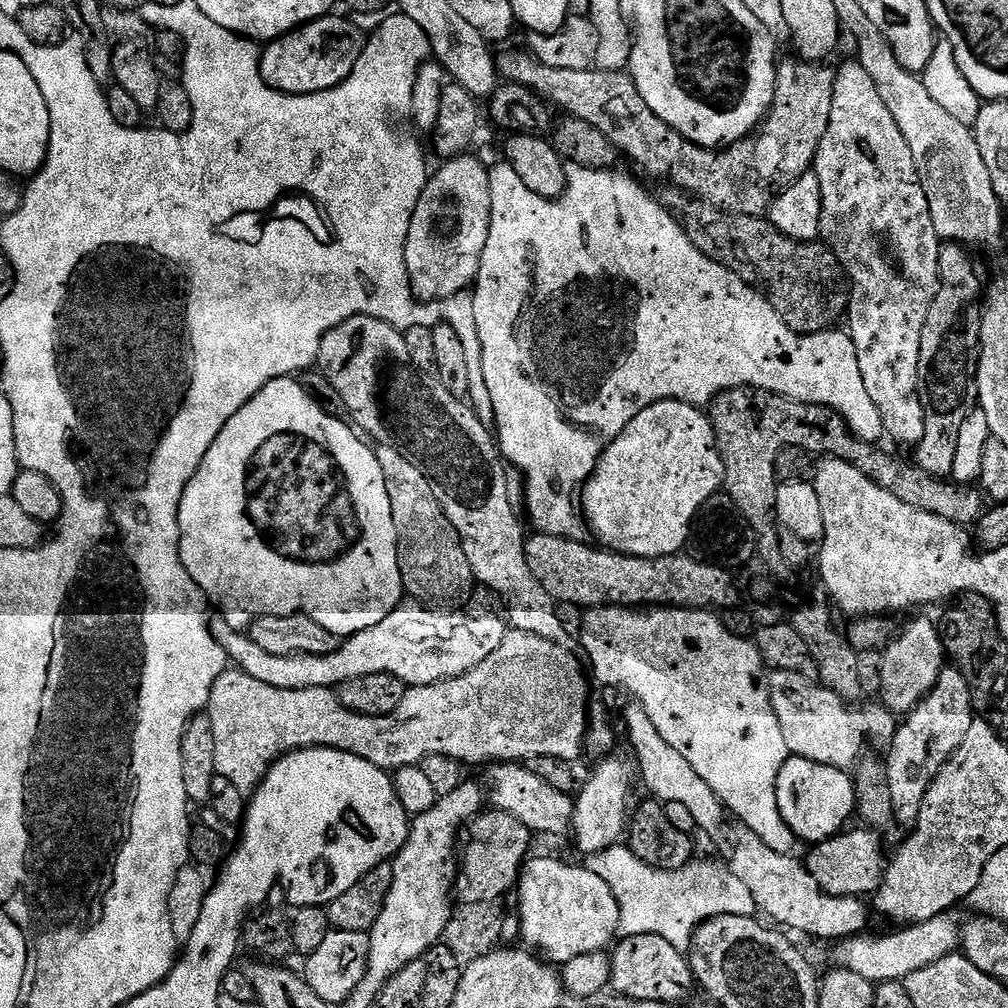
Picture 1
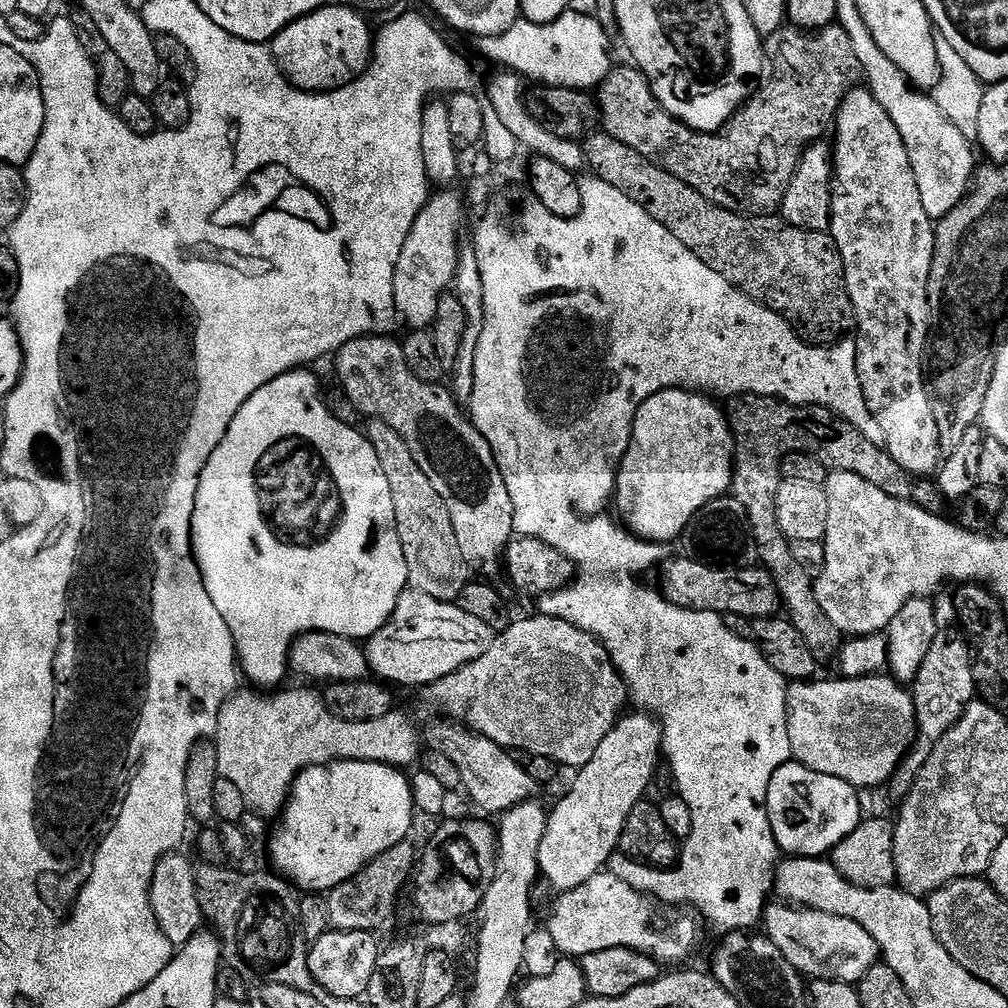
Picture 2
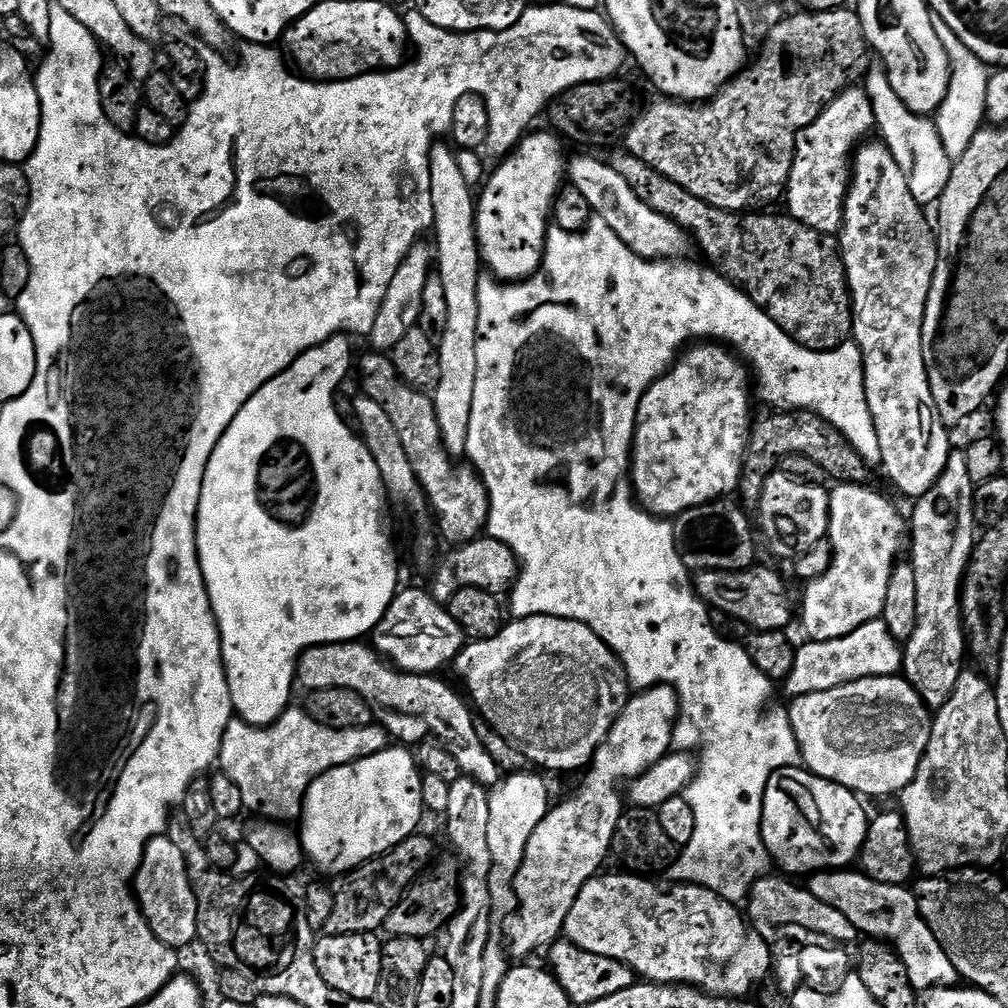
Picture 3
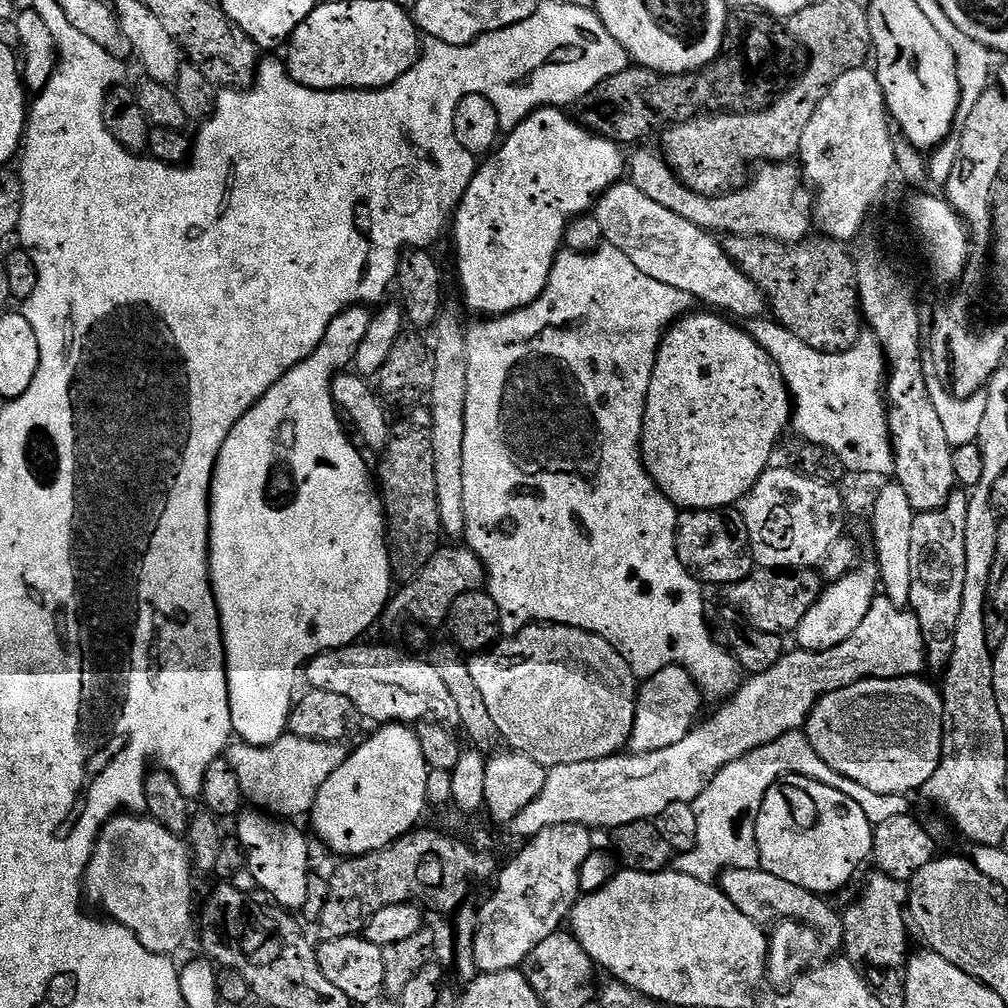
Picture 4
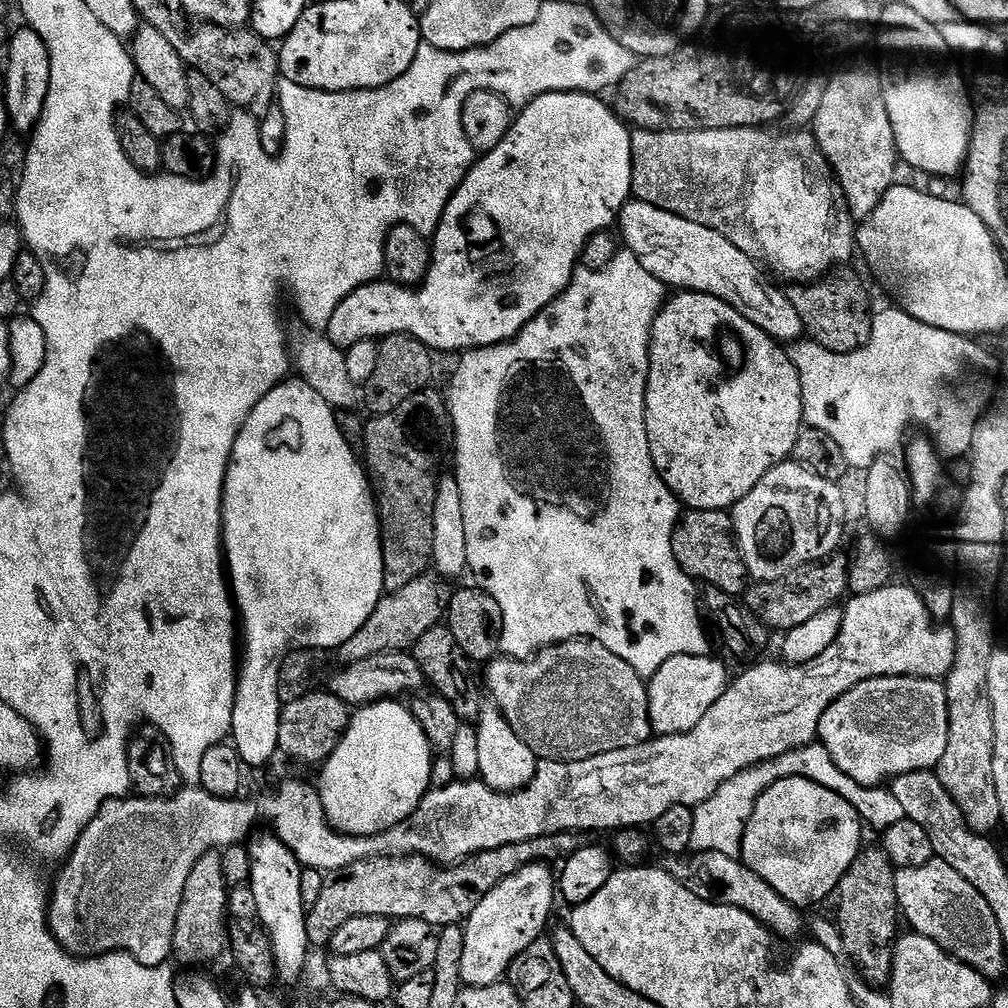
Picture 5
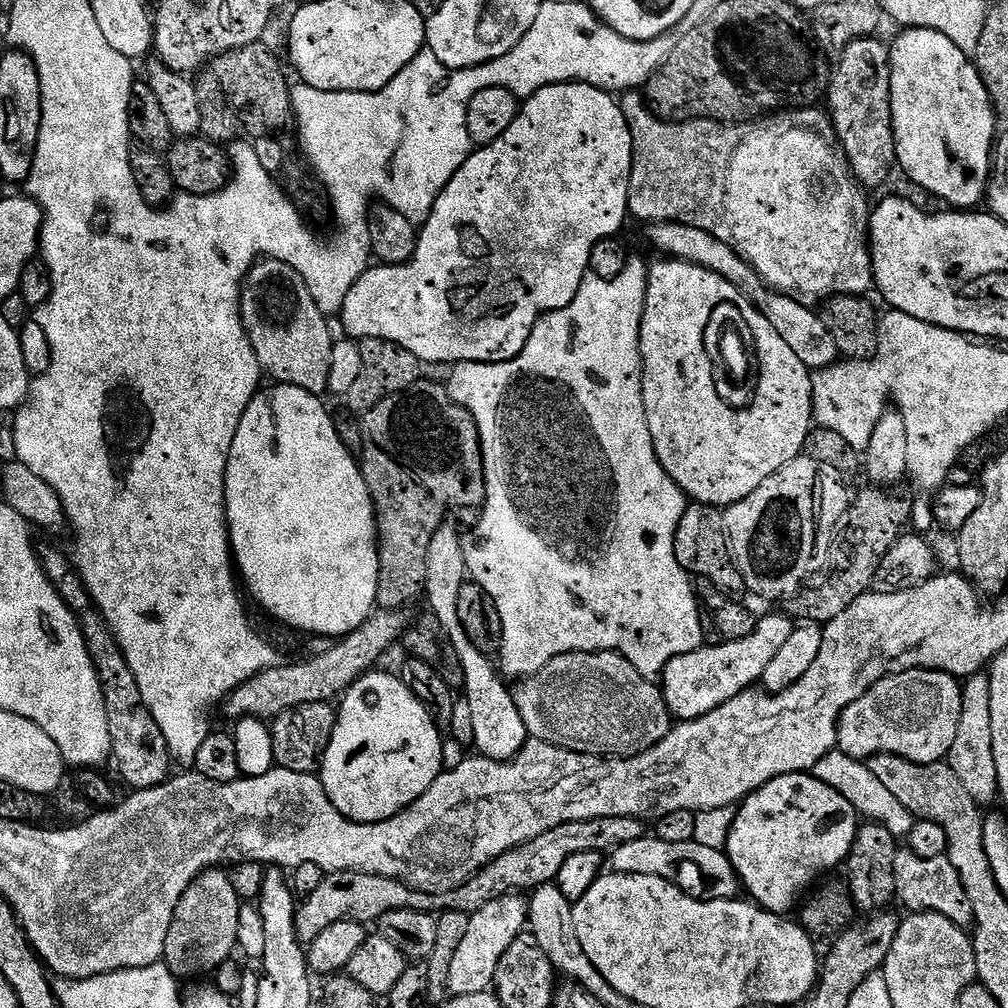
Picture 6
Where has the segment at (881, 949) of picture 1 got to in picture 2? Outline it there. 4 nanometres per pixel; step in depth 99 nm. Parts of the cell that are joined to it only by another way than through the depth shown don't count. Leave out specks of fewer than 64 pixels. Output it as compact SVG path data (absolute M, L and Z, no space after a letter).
M787 902L769 903L764 909L762 928L783 956L799 962L805 973L813 972L820 976L824 967L828 967L831 981L849 986L859 985L862 977L881 959L880 947L870 934L866 934L866 930L862 930L862 926L858 926L858 922L834 914L822 914L813 908L793 906Z

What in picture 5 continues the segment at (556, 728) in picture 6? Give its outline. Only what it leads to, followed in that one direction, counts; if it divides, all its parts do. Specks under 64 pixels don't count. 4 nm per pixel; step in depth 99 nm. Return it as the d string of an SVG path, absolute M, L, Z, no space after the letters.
M581 638L579 640L567 640L561 644L551 644L550 647L542 649L536 653L530 660L513 660L511 658L497 658L487 665L486 671L488 671L488 688L486 684L486 692L490 695L491 703L495 704L499 708L500 713L506 718L506 722L510 722L510 726L514 730L514 734L518 734L518 738L522 738L522 742L526 742L526 746L530 746L532 753L540 760L557 760L558 762L582 762L586 758L594 758L598 754L610 754L614 750L622 750L623 748L629 748L630 746L638 746L644 744L646 741L653 739L654 733L652 731L652 723L650 722L650 706L648 705L648 686L645 677L639 676L634 670L634 666L630 666L626 662L622 662L622 658L618 658L618 654L613 654L611 650L606 650L606 646L602 646L600 640L594 640L591 638Z

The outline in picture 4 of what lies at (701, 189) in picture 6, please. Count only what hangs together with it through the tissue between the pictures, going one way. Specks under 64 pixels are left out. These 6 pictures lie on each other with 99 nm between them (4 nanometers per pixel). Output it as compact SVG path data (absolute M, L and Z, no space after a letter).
M640 146L633 156L626 160L626 172L630 183L638 186L646 198L658 202L658 206L666 206L666 210L674 210L678 218L686 218L686 222L694 222L694 226L705 228L713 234L728 236L765 236L782 240L785 244L797 243L809 235L810 212L796 201L796 195L802 188L802 172L792 162L764 162L755 169L754 175L743 188L734 192L725 192L723 196L703 196L690 190L672 173L670 167L659 151Z

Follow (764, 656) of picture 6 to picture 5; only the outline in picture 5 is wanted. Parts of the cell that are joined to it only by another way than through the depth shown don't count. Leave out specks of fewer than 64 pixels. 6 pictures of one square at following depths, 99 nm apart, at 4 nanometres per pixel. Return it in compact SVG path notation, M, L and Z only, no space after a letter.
M675 656L662 662L659 670L647 681L650 722L656 736L677 736L694 730L694 726L706 718L706 710L722 698L729 686L730 675L727 666L714 656Z

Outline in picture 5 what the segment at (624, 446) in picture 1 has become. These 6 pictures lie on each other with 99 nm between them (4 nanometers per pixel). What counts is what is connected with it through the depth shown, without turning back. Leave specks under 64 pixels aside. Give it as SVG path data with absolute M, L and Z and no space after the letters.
M677 291L676 296L667 301L652 324L652 337L648 347L648 385L646 386L646 434L650 442L650 458L666 486L685 509L691 510L731 510L774 466L785 463L791 457L798 442L798 434L804 424L802 406L802 382L794 366L791 355L784 352L779 343L767 336L754 322L750 322L734 306L701 292Z

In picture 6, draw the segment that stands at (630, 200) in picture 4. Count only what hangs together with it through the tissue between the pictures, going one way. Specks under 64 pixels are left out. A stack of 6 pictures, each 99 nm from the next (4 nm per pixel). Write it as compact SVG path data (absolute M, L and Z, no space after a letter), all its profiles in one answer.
M652 224L649 229L649 242L654 247L661 248L664 251L661 253L665 257L688 260L692 264L702 266L706 270L726 278L726 282L730 282L743 296L747 296L766 318L766 322L770 322L770 326L774 326L774 330L778 330L778 334L782 334L786 346L790 346L790 350L794 350L794 354L798 354L798 358L802 358L802 362L809 370L828 368L831 364L837 363L838 357L841 355L840 347L834 342L834 334L830 334L823 315L809 305L798 302L794 298L784 295L783 292L769 288L760 279L760 275L753 270L752 265L742 259L733 248L726 246L726 242L706 234L706 230L698 230L694 226L685 224Z

